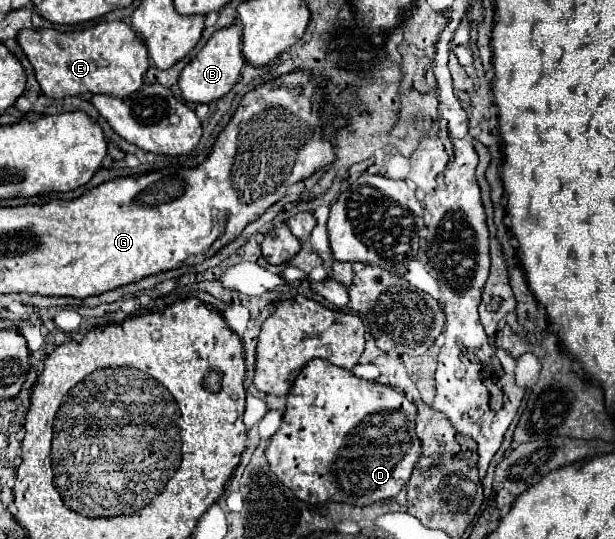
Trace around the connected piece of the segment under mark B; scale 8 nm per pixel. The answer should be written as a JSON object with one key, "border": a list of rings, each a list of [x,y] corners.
{"border":[[[236,21],[230,27],[218,29],[208,43],[200,49],[200,53],[182,69],[180,73],[180,89],[182,97],[188,103],[210,103],[224,97],[240,77],[240,69],[244,67],[242,55],[242,25]]]}

